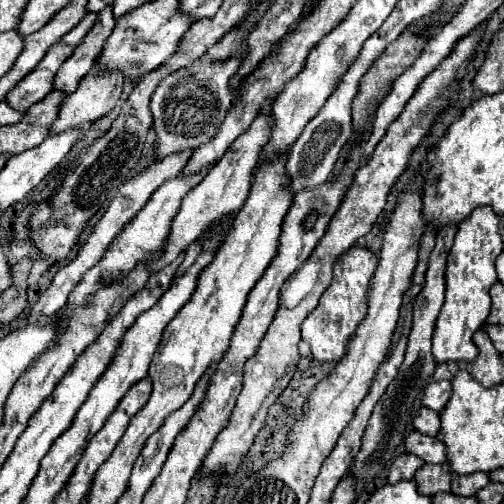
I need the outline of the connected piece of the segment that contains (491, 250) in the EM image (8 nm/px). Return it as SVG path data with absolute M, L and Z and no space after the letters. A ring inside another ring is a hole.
M478 208L460 224L454 244L448 252L446 262L446 302L440 310L432 352L434 358L442 364L446 362L470 362L476 358L478 348L472 342L472 334L486 324L490 314L490 286L498 280L496 276L496 258L502 252L502 238L498 228L498 216L492 208Z

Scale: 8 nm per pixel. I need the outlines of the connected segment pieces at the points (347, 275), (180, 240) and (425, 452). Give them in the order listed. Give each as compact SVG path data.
M352 246L334 264L334 278L322 294L322 304L302 322L302 340L310 346L312 356L320 362L340 362L346 356L346 346L358 330L358 324L368 312L368 290L370 280L378 268L374 252L362 246Z
M264 108L264 116L260 116L260 120L256 120L256 124L252 124L252 128L248 128L248 132L244 132L244 136L238 136L234 140L232 148L228 148L228 152L204 176L204 180L196 188L192 188L192 192L188 192L188 196L184 196L182 208L176 214L176 220L172 222L172 232L168 236L168 244L164 248L162 258L152 260L148 264L150 274L156 274L158 270L162 270L170 262L174 262L184 252L184 248L188 248L188 244L192 244L192 240L202 236L202 232L208 228L208 224L214 224L224 212L232 212L232 208L236 208L236 212L240 210L240 206L244 204L244 200L248 196L248 188L252 182L252 176L248 176L248 172L252 172L252 164L256 164L256 156L260 156L260 144L264 144L264 132L268 132L268 108Z
M412 432L406 438L406 450L424 458L426 462L432 464L444 464L448 460L448 448L442 440L432 438L432 436L424 436L420 432Z

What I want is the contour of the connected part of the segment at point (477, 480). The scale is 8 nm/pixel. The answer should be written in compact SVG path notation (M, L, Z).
M476 472L476 474L466 474L466 476L456 474L452 478L452 492L458 496L474 496L486 484L490 484L488 472Z

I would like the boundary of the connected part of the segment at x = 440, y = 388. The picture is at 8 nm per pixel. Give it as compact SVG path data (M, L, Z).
M442 380L442 382L430 382L424 390L424 396L422 396L422 404L436 410L436 412L442 412L448 404L452 396L452 382L450 380Z

